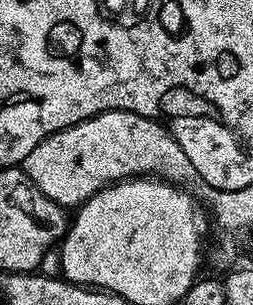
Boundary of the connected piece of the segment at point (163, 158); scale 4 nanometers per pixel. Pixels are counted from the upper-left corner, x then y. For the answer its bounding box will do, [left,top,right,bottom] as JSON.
[23,109,195,207]

